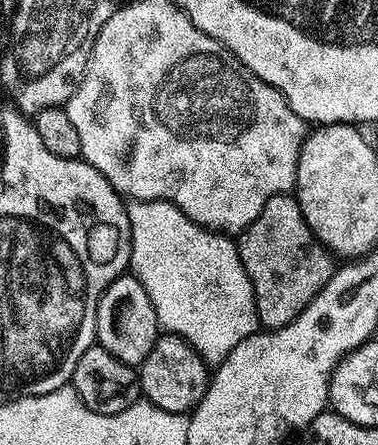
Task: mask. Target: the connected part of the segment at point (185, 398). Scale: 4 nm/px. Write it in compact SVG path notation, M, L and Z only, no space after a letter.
M168 333L160 334L137 372L142 396L162 410L174 413L193 410L203 398L210 381L209 367L203 357L183 337Z

